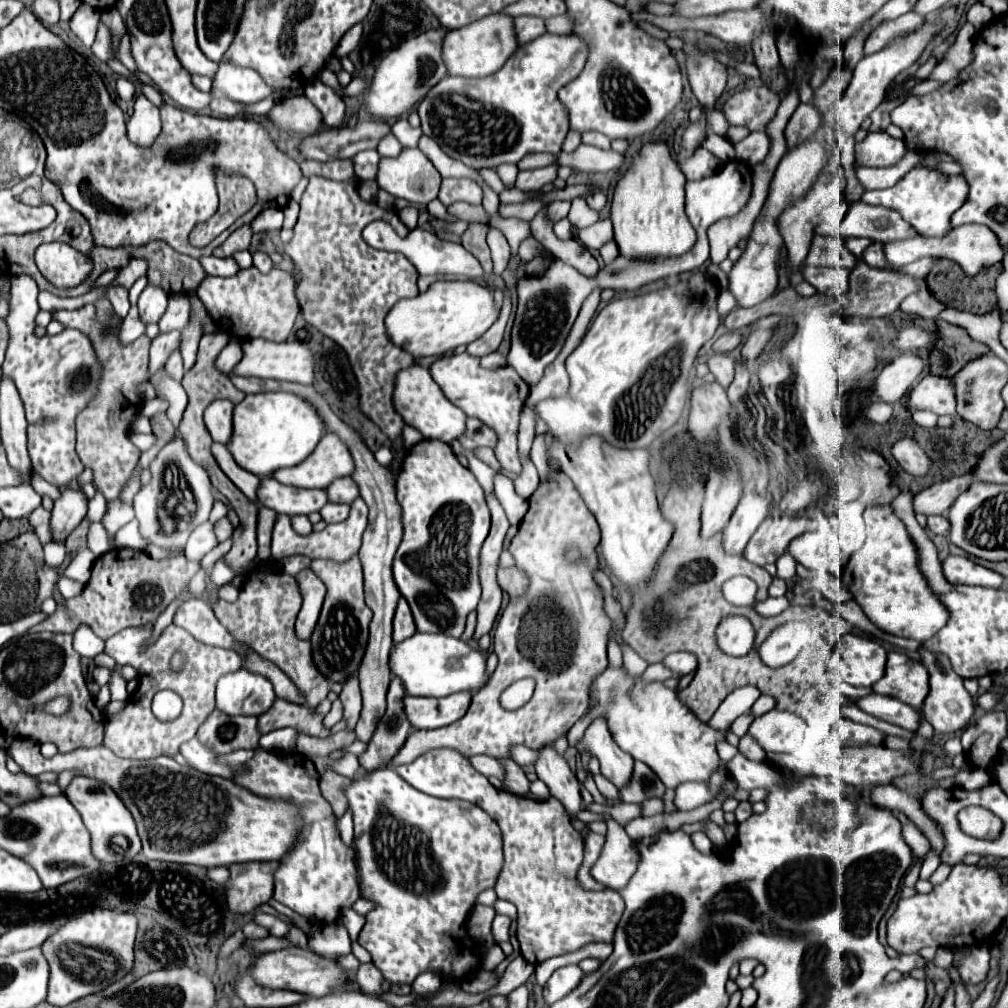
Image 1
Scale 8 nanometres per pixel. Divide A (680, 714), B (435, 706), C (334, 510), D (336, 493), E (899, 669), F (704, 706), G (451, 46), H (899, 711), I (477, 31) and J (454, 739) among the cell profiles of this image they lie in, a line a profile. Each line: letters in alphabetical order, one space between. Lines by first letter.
A
B
C
D
E
F
G I
H
J

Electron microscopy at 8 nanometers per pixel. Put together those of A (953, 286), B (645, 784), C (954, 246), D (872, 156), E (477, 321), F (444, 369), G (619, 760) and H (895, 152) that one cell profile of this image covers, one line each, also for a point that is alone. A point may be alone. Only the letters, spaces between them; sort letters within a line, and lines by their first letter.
A
B
C
D H
E
F
G

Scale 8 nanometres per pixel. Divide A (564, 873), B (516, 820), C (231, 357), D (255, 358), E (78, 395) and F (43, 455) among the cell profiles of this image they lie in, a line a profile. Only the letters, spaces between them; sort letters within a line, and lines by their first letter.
A B
C
D
E F

